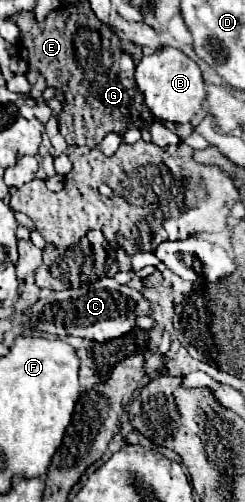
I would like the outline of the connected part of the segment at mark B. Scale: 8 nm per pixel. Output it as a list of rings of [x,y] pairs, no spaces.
[[[162,48],[150,56],[144,56],[136,66],[136,82],[140,92],[144,94],[144,104],[150,108],[150,112],[166,122],[190,122],[206,98],[204,80],[198,64],[176,48]]]

